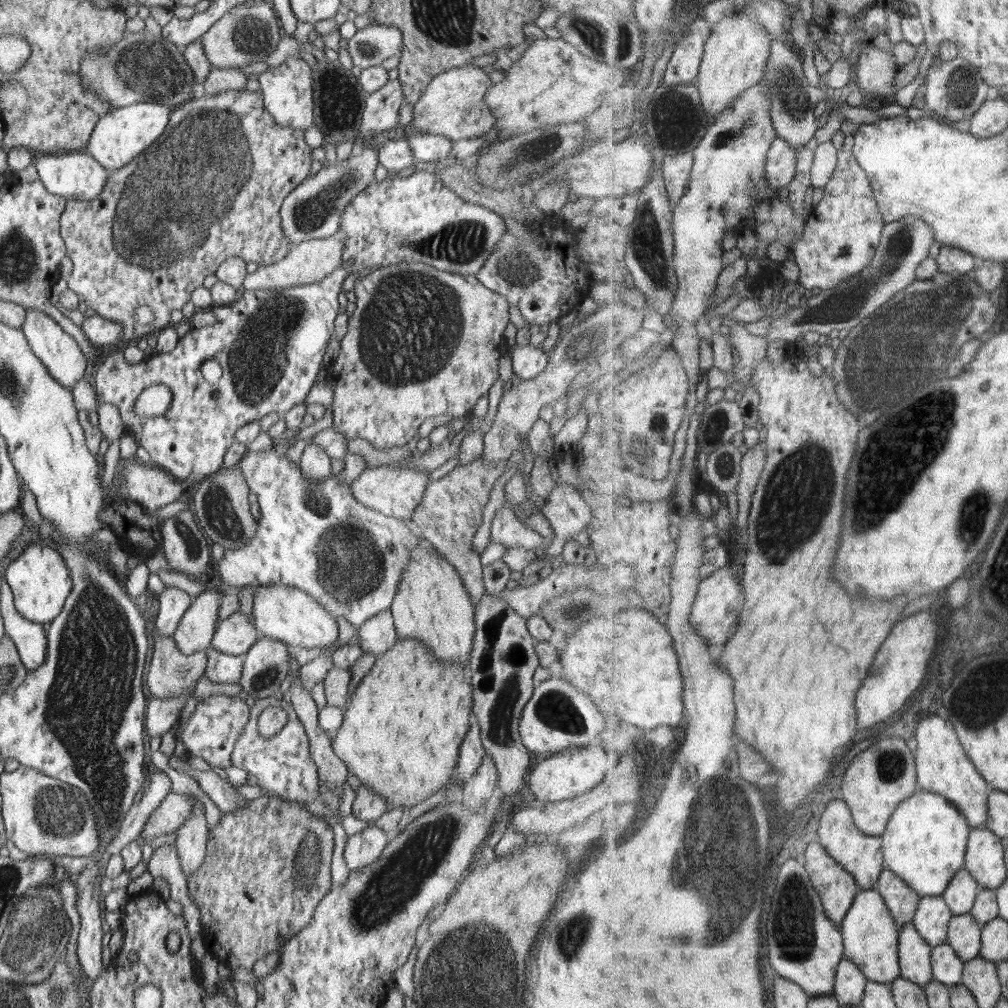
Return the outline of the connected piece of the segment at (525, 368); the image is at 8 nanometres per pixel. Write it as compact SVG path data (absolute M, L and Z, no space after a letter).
M515 344L511 352L514 375L521 381L534 379L546 369L550 353L531 345Z

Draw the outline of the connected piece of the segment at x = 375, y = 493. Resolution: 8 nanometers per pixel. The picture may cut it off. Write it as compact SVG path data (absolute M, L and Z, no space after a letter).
M382 464L374 468L366 468L351 482L352 496L364 506L380 512L384 517L396 518L406 522L414 515L414 511L422 502L427 484L428 470L418 470L405 466L400 469L396 465Z

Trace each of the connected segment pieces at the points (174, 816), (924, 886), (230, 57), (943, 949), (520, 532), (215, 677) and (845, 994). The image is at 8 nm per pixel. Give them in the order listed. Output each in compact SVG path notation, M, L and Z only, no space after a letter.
M168 794L160 803L160 806L150 814L141 836L146 841L142 844L142 862L149 863L153 856L153 849L150 843L158 836L166 836L172 834L182 823L189 817L193 809L193 802L196 797L182 794Z
M922 790L904 801L883 834L887 866L905 878L920 894L943 895L955 876L967 866L973 824L951 798Z
M242 3L223 14L202 35L201 45L214 67L244 67L253 62L262 62L269 56L281 40L281 28L279 17L274 8L267 3L256 3L253 6L246 6L246 3Z
M944 943L936 946L934 957L935 976L949 985L959 985L965 982L967 961L952 944Z
M510 505L497 510L494 520L492 520L490 532L490 541L492 542L511 548L521 546L526 550L542 547L546 554L548 548L546 538L521 523Z
M212 646L206 648L207 666L205 668L206 678L215 684L224 682L238 683L242 674L243 655L229 655Z
M847 957L839 966L836 992L843 1006L862 1005L866 998L870 978L857 962Z

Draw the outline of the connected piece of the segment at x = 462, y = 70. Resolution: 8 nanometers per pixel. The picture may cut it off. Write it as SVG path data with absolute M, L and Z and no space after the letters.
M466 64L435 74L413 106L409 131L440 135L451 141L475 138L490 132L495 128L495 118L483 98L493 84L488 73L482 71L478 64Z

